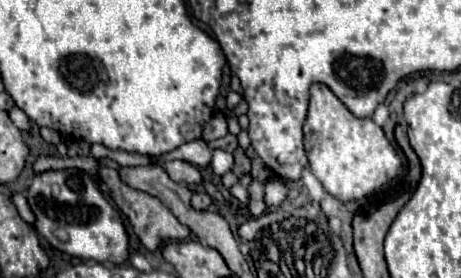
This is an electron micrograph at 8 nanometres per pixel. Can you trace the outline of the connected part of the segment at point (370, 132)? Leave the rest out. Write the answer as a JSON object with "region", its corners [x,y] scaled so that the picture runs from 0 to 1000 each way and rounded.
{"region":[[[703,302],[672,309],[659,525],[681,633],[742,727],[813,698],[872,619],[872,576],[833,468],[807,424],[772,424]]]}

